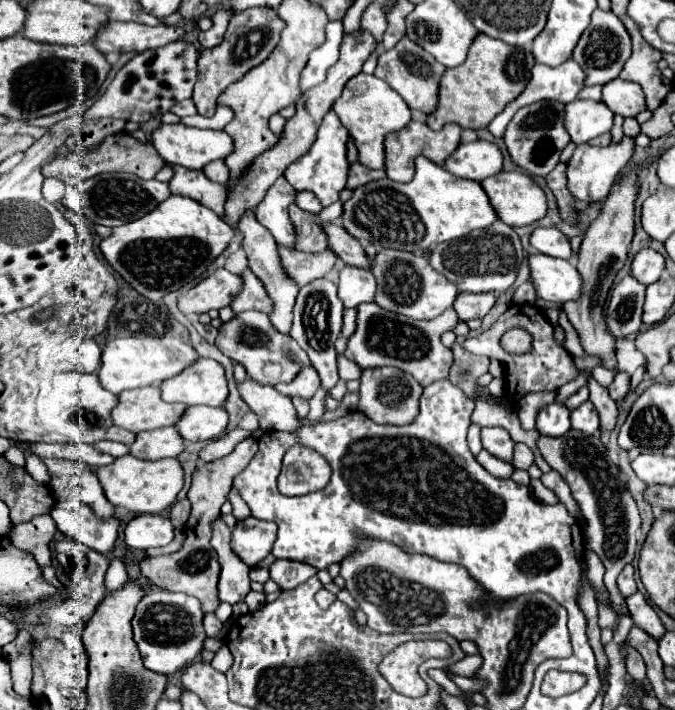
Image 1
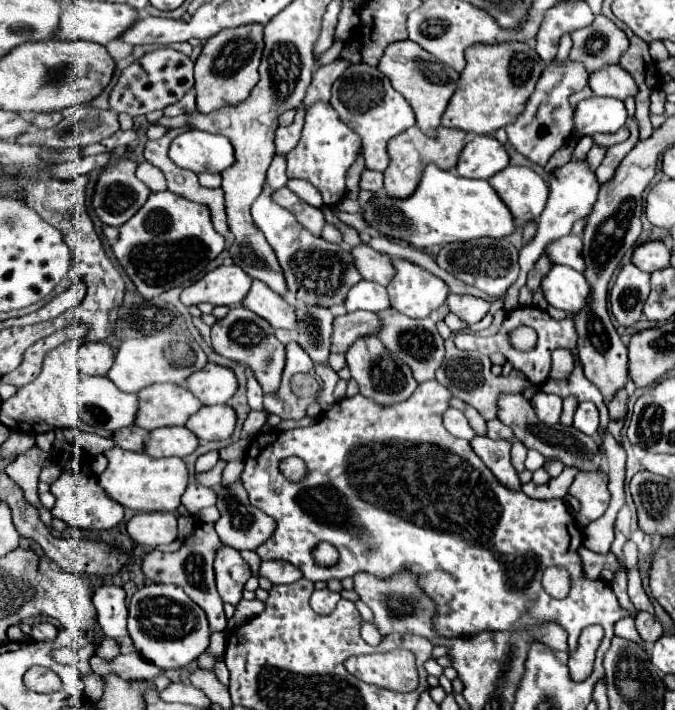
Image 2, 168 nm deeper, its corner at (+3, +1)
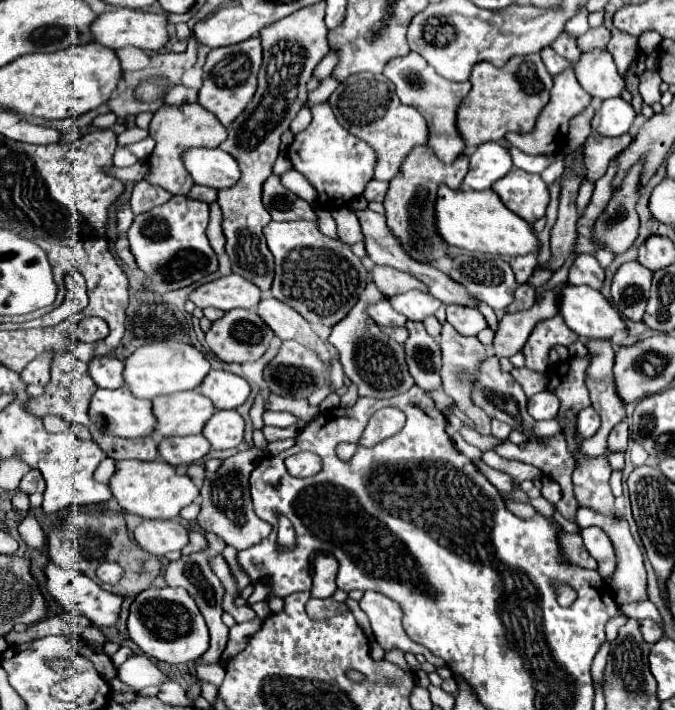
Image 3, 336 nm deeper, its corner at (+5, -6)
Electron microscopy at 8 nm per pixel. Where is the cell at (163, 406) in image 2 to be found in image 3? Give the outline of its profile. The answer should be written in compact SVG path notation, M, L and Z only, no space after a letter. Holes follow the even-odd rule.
M195 388L155 398L153 412L157 414L157 436L191 436L203 432L205 422L209 422L217 408L199 392L199 388Z

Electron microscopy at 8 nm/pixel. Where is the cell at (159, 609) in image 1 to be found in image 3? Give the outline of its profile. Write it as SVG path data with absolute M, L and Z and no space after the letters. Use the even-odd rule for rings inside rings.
M149 588L141 592L129 610L127 620L131 640L151 658L169 662L169 664L183 664L193 662L203 656L209 648L209 630L205 620L195 604L195 600L183 588Z

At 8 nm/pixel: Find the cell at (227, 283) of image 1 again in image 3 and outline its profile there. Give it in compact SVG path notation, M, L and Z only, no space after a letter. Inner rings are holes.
M229 274L225 278L201 284L197 290L191 292L189 300L197 308L211 306L227 312L233 308L255 308L261 296L263 292L255 284L237 274Z

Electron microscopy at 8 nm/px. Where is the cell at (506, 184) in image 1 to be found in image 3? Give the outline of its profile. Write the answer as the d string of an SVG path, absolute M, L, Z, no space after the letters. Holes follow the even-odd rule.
M515 168L505 178L497 180L493 190L511 212L517 212L529 224L545 216L545 208L549 204L549 188L539 174Z

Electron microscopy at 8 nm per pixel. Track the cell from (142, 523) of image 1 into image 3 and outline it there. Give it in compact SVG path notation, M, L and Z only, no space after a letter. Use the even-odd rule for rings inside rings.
M143 520L133 530L139 546L155 556L165 556L167 552L181 550L187 542L187 526L179 520Z

